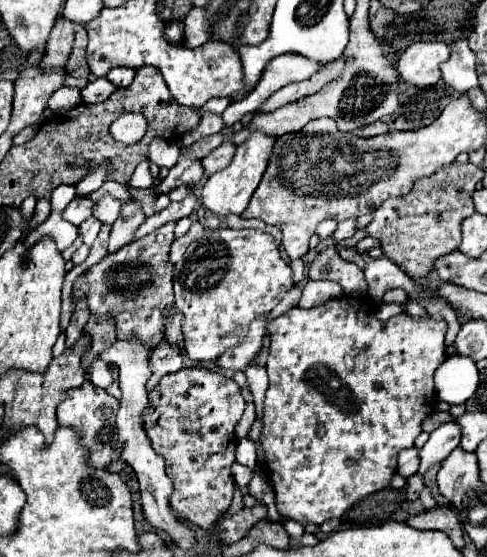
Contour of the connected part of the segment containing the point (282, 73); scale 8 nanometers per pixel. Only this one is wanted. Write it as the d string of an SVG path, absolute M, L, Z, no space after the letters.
M297 53L277 55L275 59L271 59L267 63L257 87L249 95L231 103L223 111L223 115L221 115L223 123L235 125L245 113L253 113L271 93L281 89L281 85L287 85L291 81L303 81L303 79L311 77L317 69L319 69L317 61L309 61L307 57L301 57Z

